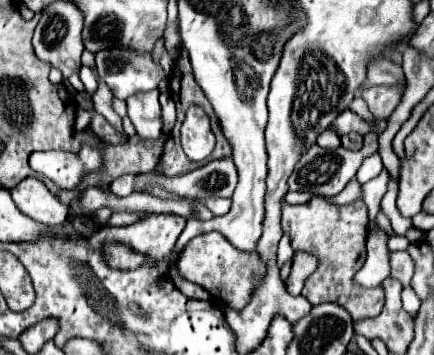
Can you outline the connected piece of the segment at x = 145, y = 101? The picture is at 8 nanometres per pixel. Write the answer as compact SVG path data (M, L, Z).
M159 90L131 96L127 100L127 114L141 140L149 142L149 140L157 140L161 136L163 120L161 120Z

